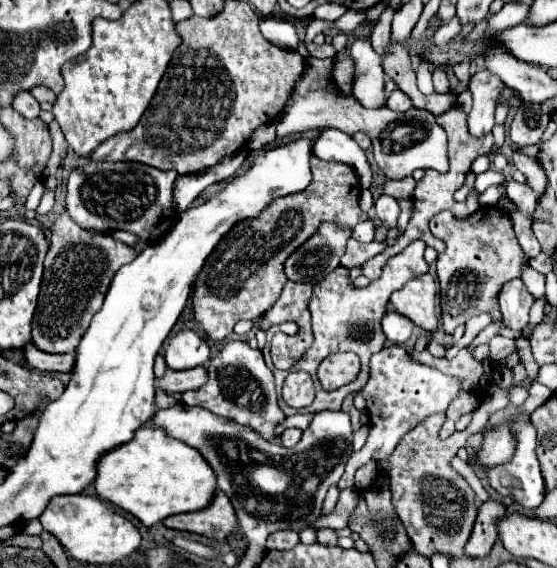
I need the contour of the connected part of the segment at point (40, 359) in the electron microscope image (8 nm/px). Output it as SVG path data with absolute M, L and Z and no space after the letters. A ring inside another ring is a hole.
M29 342L23 348L23 356L29 368L35 368L41 372L71 372L75 362L75 354L49 354L39 350L33 342Z

